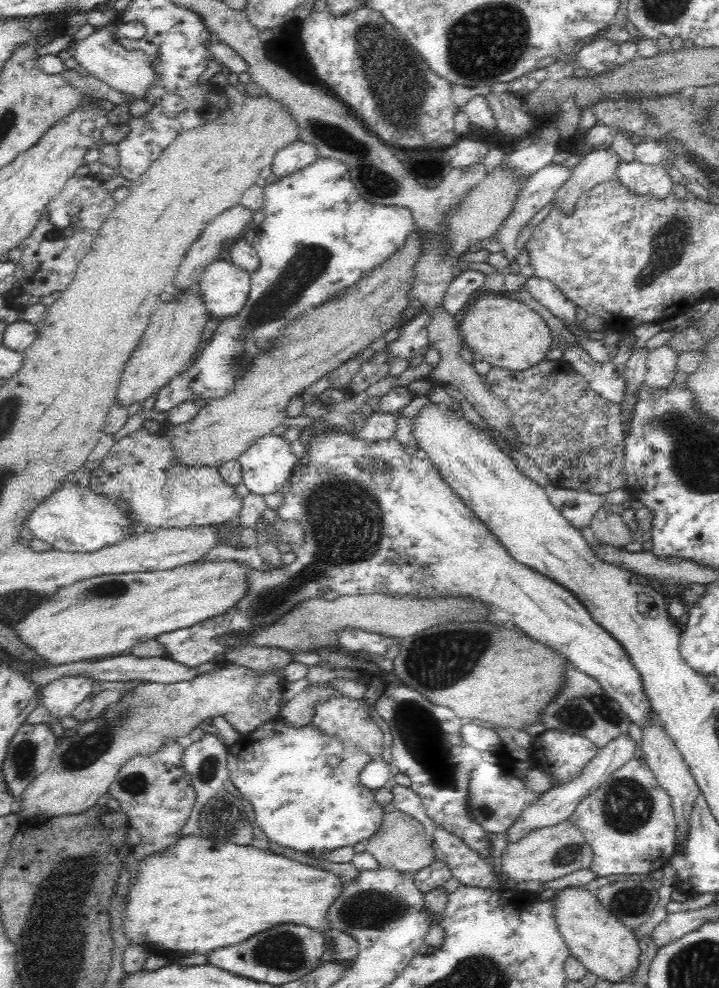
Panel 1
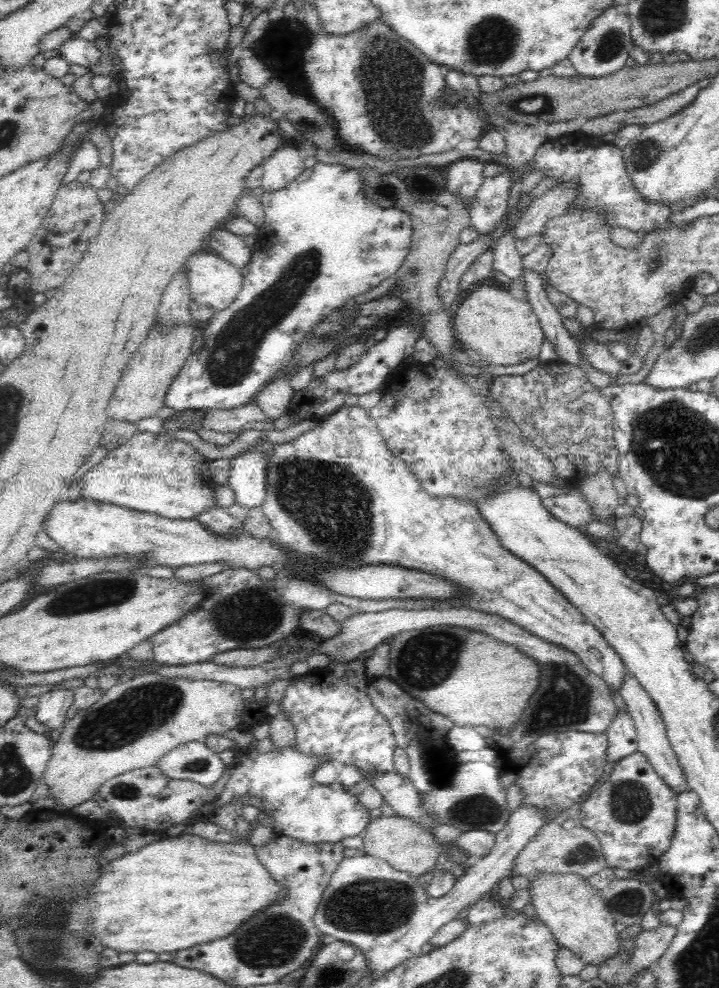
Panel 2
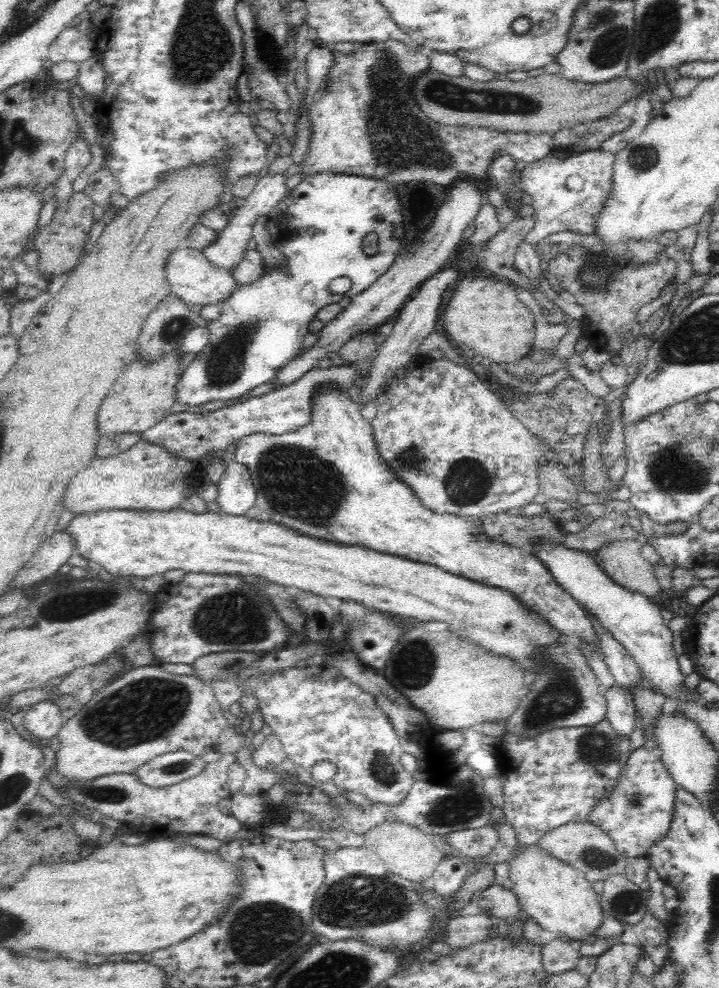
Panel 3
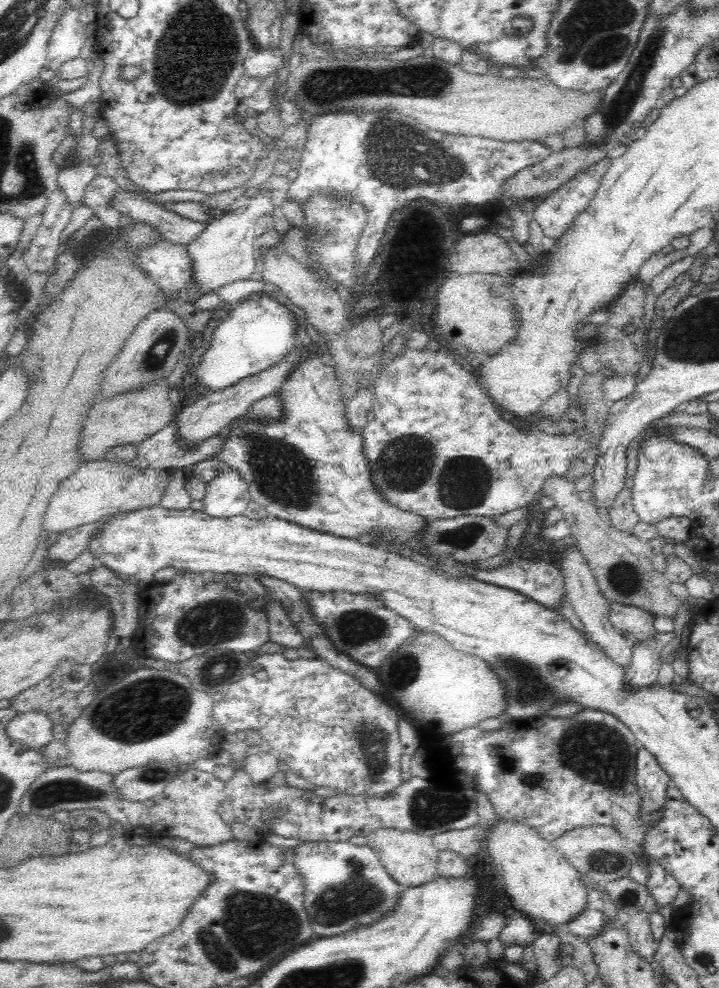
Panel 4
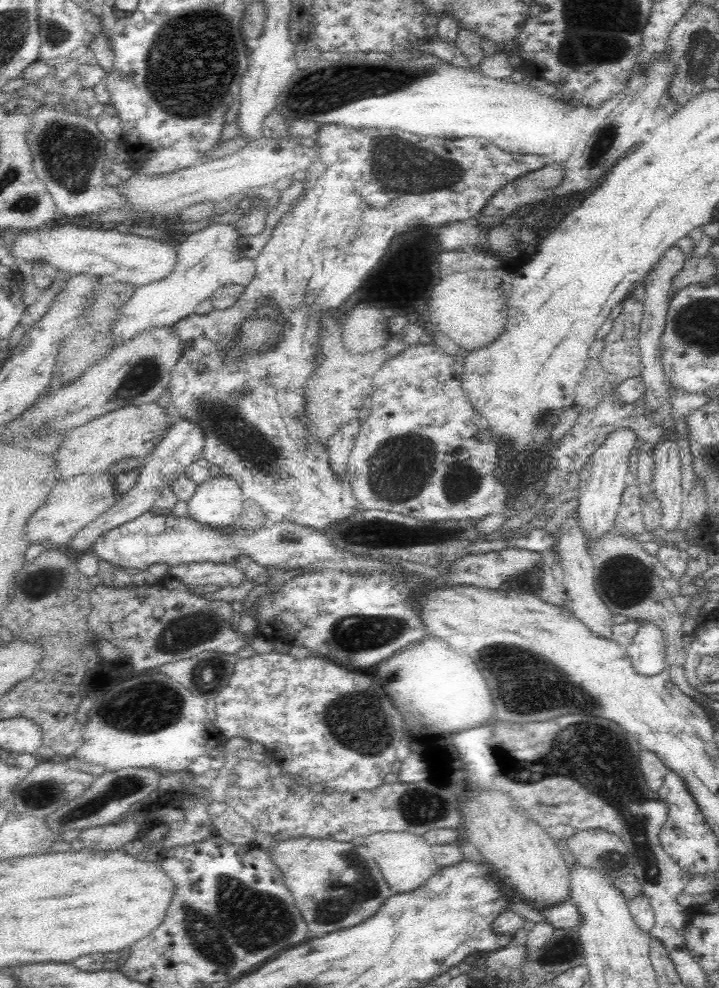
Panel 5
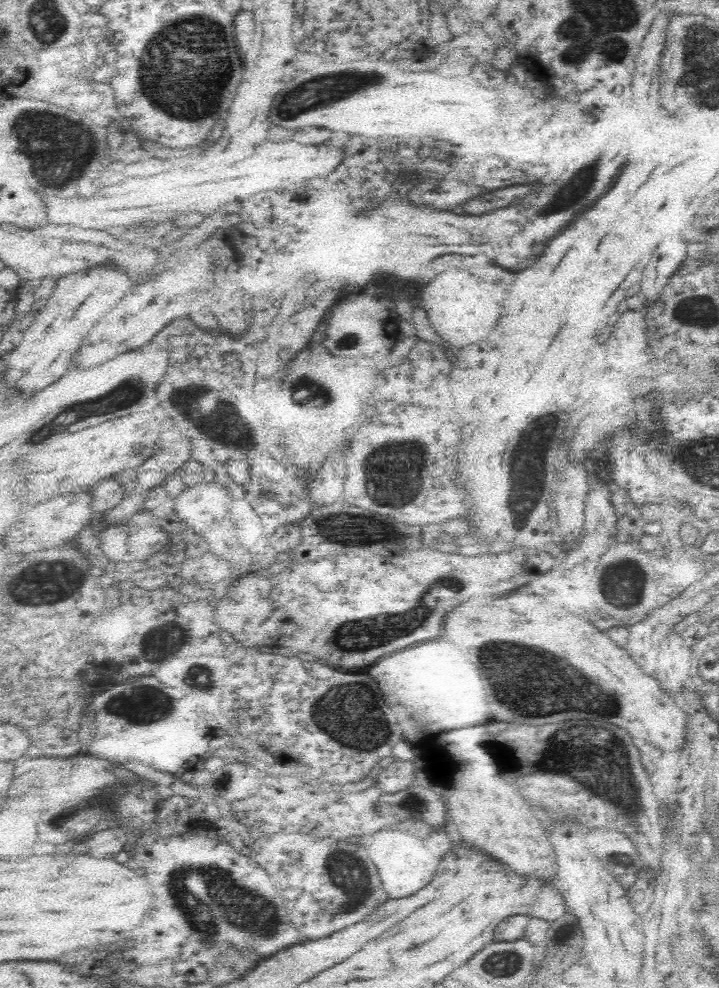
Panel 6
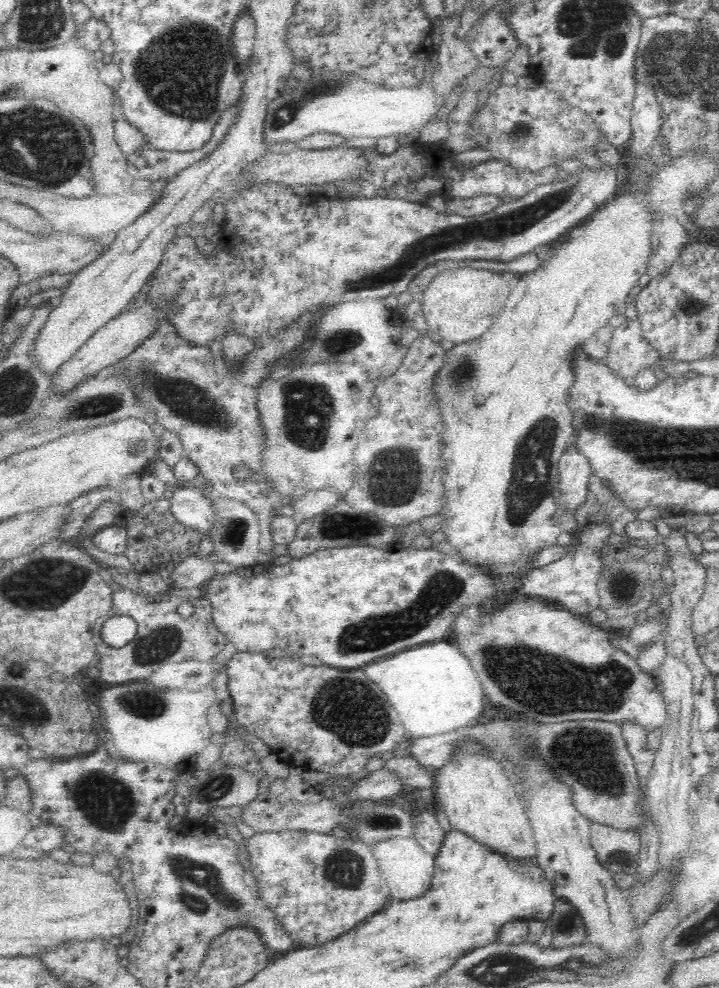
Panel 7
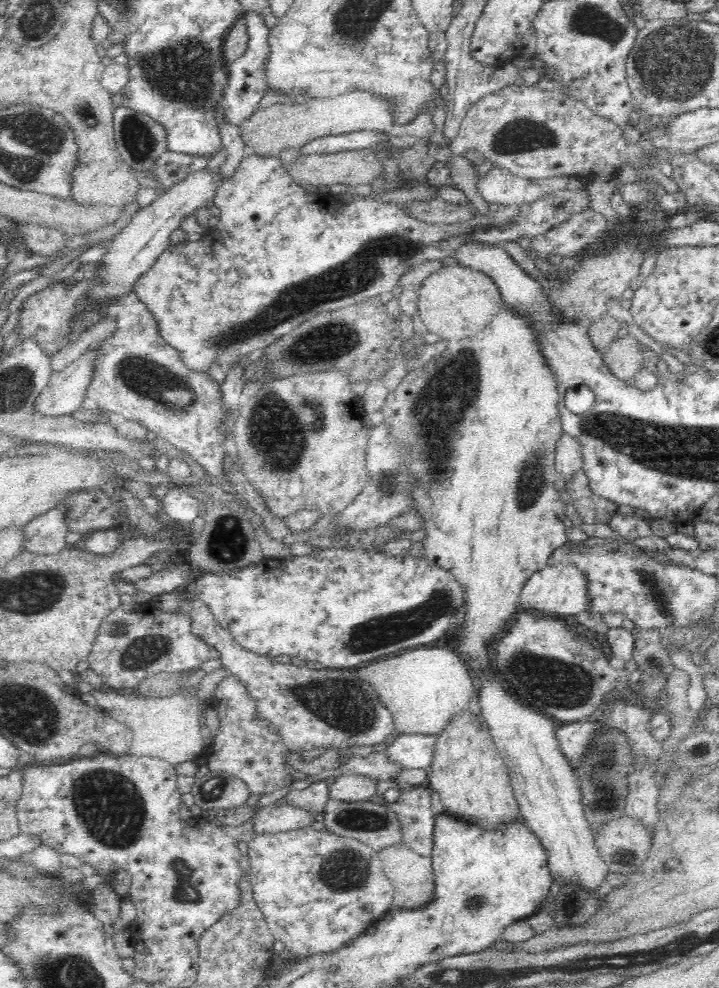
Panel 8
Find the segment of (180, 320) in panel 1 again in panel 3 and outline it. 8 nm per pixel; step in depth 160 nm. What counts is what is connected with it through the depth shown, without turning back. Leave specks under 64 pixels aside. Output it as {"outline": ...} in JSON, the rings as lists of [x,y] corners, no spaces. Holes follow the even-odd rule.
{"outline":[[[180,349],[160,357],[153,363],[132,362],[116,380],[112,390],[106,394],[96,414],[98,438],[104,435],[142,434],[158,424],[163,417],[172,414],[172,405],[177,401],[176,383],[178,382],[178,364],[176,354]]]}

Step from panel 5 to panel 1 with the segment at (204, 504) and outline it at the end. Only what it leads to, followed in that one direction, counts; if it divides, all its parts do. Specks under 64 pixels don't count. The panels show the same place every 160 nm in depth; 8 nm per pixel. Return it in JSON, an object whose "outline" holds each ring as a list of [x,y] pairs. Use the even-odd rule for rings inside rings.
{"outline":[[[266,435],[262,438],[257,438],[256,442],[252,443],[244,453],[237,459],[241,467],[242,481],[250,494],[255,496],[271,495],[285,486],[285,483],[291,476],[290,472],[298,463],[297,446],[290,446],[288,441],[282,439],[281,435]]]}

